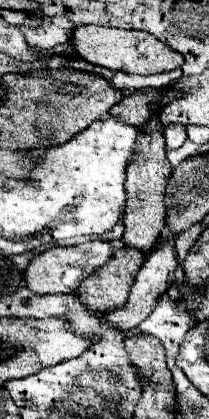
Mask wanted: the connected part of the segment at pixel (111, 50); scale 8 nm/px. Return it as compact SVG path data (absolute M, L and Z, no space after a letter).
M80 26L72 32L72 44L74 44L74 56L98 64L110 70L120 70L128 74L162 74L176 70L184 64L184 56L180 56L176 50L172 50L168 44L160 42L154 34L140 32L140 30L116 30L108 26Z

